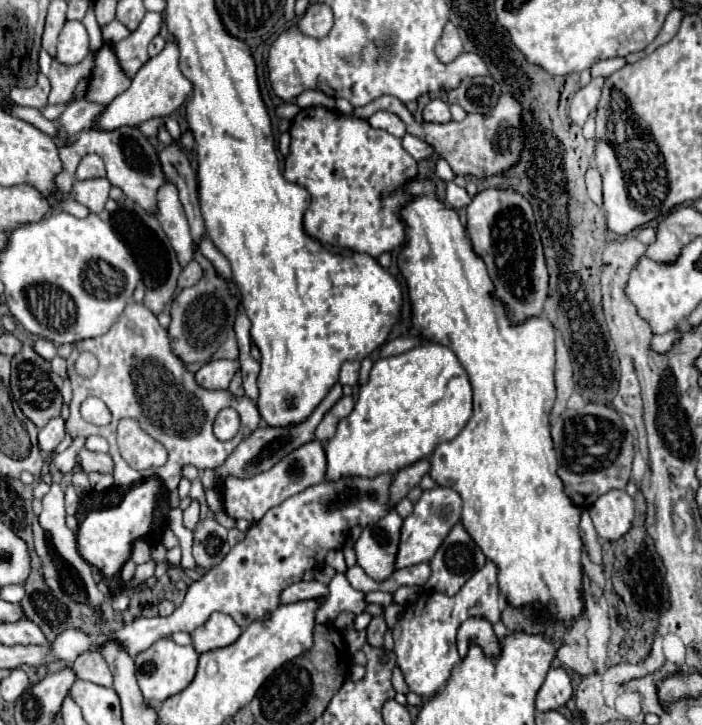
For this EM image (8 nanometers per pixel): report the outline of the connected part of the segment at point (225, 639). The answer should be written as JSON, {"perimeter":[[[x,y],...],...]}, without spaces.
{"perimeter":[[[214,612],[206,624],[202,624],[200,628],[196,628],[192,632],[194,648],[198,654],[202,654],[208,650],[230,646],[238,640],[240,632],[242,630],[238,628],[238,624],[228,614]]]}

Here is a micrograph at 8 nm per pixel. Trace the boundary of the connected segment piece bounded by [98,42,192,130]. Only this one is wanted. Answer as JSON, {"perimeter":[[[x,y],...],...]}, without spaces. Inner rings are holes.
{"perimeter":[[[166,42],[162,52],[150,58],[134,76],[130,88],[114,98],[106,110],[98,116],[98,128],[116,130],[120,126],[138,126],[156,116],[168,116],[178,110],[192,92],[192,82],[178,68],[178,46],[176,42]]]}

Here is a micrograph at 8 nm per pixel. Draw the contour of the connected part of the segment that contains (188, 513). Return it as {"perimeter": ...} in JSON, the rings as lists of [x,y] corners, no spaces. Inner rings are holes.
{"perimeter":[[[192,502],[190,508],[184,510],[184,526],[188,530],[194,530],[196,524],[198,524],[198,520],[200,520],[200,506],[198,506],[198,502]]]}

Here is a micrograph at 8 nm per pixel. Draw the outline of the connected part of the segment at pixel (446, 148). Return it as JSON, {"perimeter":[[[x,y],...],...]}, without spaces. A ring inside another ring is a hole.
{"perimeter":[[[502,94],[494,112],[490,112],[488,116],[468,114],[462,122],[452,120],[446,124],[420,124],[415,121],[405,104],[394,96],[380,96],[378,100],[356,108],[354,114],[358,118],[370,118],[378,110],[394,112],[406,124],[407,133],[420,138],[424,136],[424,140],[438,152],[438,156],[450,164],[456,176],[476,176],[478,180],[482,180],[506,174],[518,164],[518,158],[522,154],[522,106],[518,106],[518,100],[512,94]]]}

